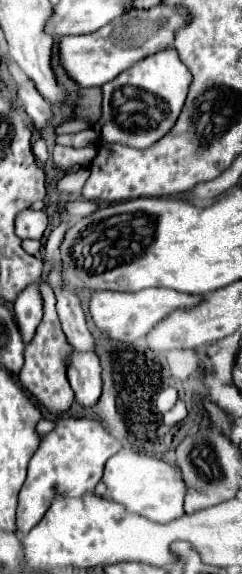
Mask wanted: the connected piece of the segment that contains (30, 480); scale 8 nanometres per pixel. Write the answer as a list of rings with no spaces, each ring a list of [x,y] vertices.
[[[86,417],[56,419],[54,429],[42,435],[40,445],[30,459],[28,477],[20,489],[20,507],[16,509],[16,531],[26,535],[44,517],[56,497],[84,497],[86,493],[92,493],[100,481],[106,459],[116,451],[120,451],[120,441],[112,439],[98,421]]]

